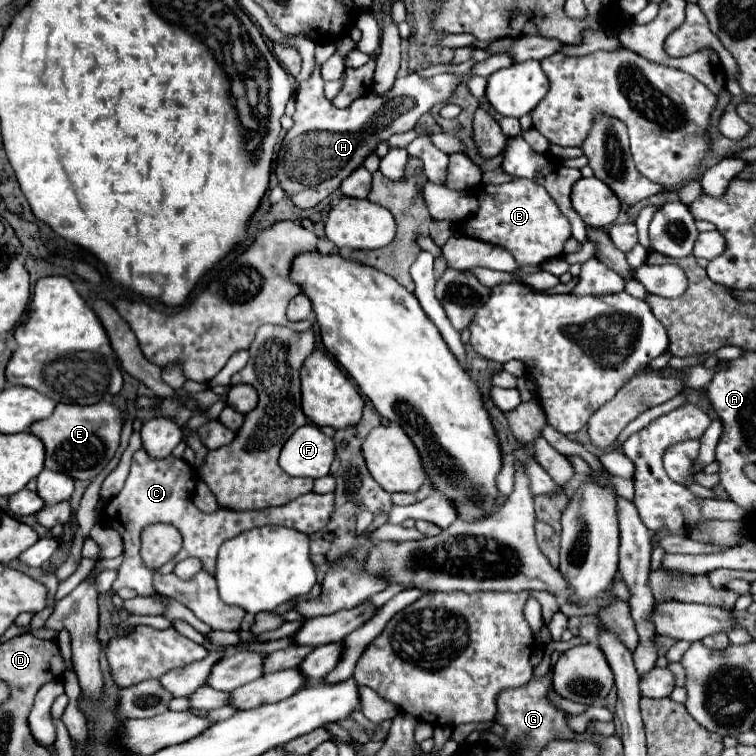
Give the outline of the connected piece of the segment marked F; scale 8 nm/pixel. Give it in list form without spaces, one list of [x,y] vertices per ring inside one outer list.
[[[304,425],[294,431],[280,453],[280,467],[292,477],[324,477],[308,473],[330,473],[334,459],[334,441],[320,427]]]

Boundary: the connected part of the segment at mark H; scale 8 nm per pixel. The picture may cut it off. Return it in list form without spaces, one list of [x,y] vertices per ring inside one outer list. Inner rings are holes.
[[[334,43],[316,45],[316,71],[308,81],[298,85],[296,113],[292,115],[294,125],[286,133],[278,153],[276,175],[280,179],[280,185],[294,201],[294,205],[302,209],[318,205],[332,191],[336,191],[340,183],[356,167],[362,165],[364,157],[372,149],[376,149],[378,141],[388,139],[394,133],[414,129],[418,119],[428,113],[436,103],[446,101],[452,95],[456,83],[462,81],[462,77],[456,77],[452,73],[434,77],[420,77],[418,73],[410,73],[398,79],[392,91],[384,97],[370,93],[356,99],[348,109],[338,109],[324,97],[324,81],[320,77],[320,65],[330,55],[334,55],[334,51]]]

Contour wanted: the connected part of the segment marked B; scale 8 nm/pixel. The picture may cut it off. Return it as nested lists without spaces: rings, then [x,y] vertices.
[[[514,178],[502,185],[478,185],[480,207],[472,215],[464,229],[472,237],[482,239],[492,245],[502,245],[512,253],[518,265],[540,265],[546,259],[560,257],[564,243],[572,237],[570,221],[560,213],[558,205],[552,201],[546,189],[525,178]]]

